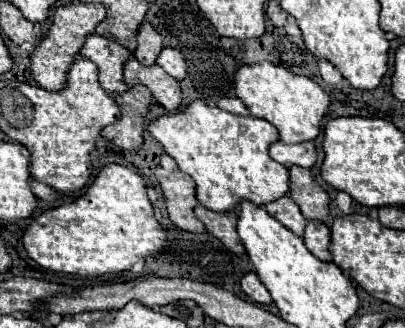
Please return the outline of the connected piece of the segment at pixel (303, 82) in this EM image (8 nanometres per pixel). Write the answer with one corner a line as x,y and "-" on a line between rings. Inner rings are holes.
257,63
243,65
235,73
235,93
247,105
253,117
261,117
277,127
281,141
285,143
301,143
313,141
321,133
321,121
329,109
329,95
309,77
293,75
291,71
277,67
273,63

